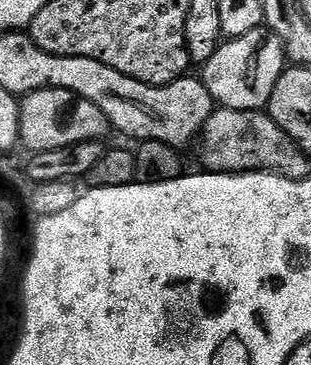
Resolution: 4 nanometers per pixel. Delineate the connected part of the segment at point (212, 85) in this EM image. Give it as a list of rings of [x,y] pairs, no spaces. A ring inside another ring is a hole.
[[[258,29],[224,42],[213,59],[202,68],[201,79],[216,104],[222,108],[257,111],[266,106],[286,63],[286,53],[280,40],[274,33]]]

